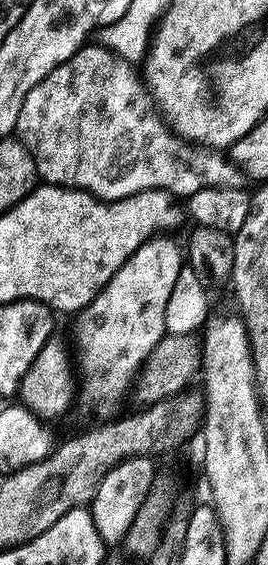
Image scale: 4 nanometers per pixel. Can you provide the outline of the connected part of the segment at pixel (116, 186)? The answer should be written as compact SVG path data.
M99 45L99 47L90 46L82 46L68 61L64 61L56 69L52 69L52 73L48 73L48 77L44 77L44 81L37 83L32 89L32 93L28 93L28 97L24 97L24 105L20 109L20 117L18 118L16 137L26 146L28 153L32 153L32 161L38 170L39 180L55 187L73 187L75 191L87 191L95 199L103 201L126 199L137 191L169 191L175 197L181 197L181 195L182 197L188 197L205 187L243 186L244 176L242 172L230 162L225 154L205 145L192 143L172 130L158 104L155 103L153 95L150 94L150 89L146 86L143 76L139 72L137 75L130 68L133 67L131 60L120 58L105 45Z

